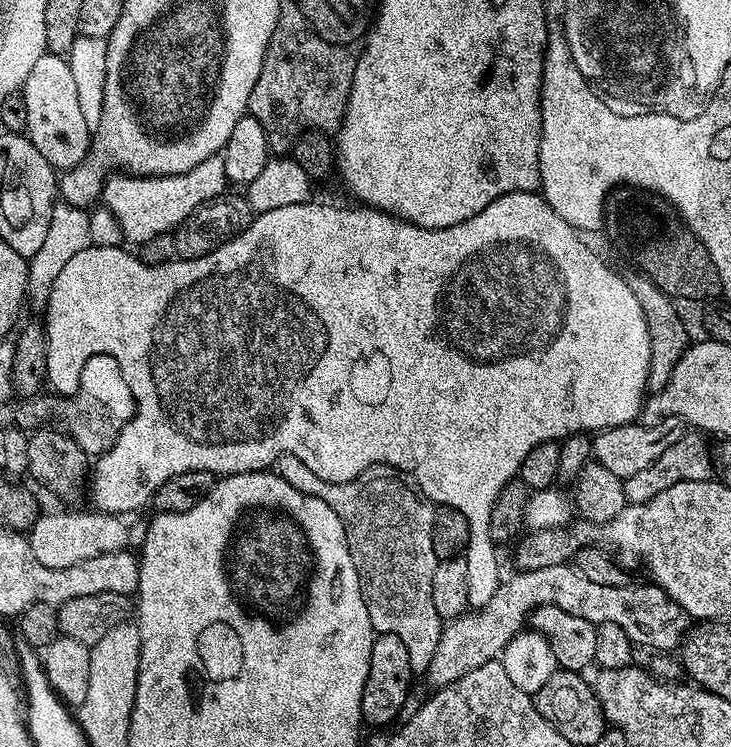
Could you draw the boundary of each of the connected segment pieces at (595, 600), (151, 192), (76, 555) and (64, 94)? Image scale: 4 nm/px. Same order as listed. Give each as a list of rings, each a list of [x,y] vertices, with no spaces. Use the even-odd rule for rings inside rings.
[[[568,562],[520,570],[515,574],[517,576],[509,580],[507,577],[501,583],[490,602],[443,625],[438,638],[438,650],[434,650],[434,658],[426,673],[429,689],[445,688],[450,682],[458,682],[462,674],[470,674],[470,670],[478,670],[478,666],[497,659],[510,638],[514,638],[525,627],[538,606],[558,606],[558,610],[586,618],[586,622],[594,625],[613,623],[626,632],[626,637],[632,640],[633,645],[640,647],[641,644],[656,652],[675,653],[690,628],[690,618],[682,606],[678,606],[678,602],[674,602],[666,590],[651,582],[602,586],[598,582],[590,582],[590,578],[586,578],[579,567]]]
[[[217,154],[206,158],[206,162],[198,162],[194,170],[186,170],[186,174],[173,176],[133,176],[131,174],[112,174],[104,182],[102,204],[117,220],[125,241],[133,240],[139,246],[146,238],[154,238],[154,234],[172,232],[198,206],[207,200],[214,200],[225,195],[230,181],[226,174],[223,155]]]
[[[91,510],[92,512],[52,512],[37,516],[27,533],[30,550],[42,566],[65,568],[74,566],[86,558],[98,558],[98,554],[123,552],[130,544],[130,528],[123,524],[119,515],[111,512]]]
[[[45,54],[34,62],[22,86],[26,102],[27,138],[56,170],[71,170],[86,158],[90,129],[78,102],[77,83],[67,59],[60,54]]]

